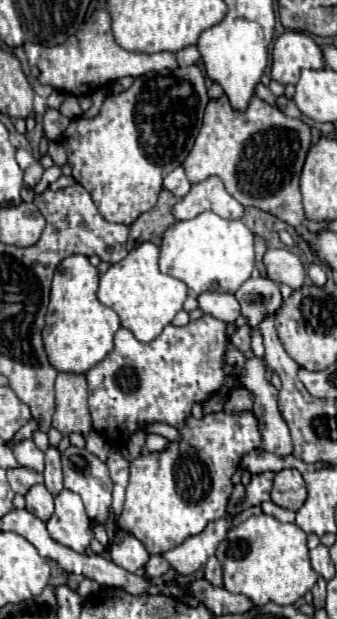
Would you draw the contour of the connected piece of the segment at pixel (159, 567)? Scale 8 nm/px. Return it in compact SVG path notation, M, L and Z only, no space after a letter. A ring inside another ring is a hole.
M150 556L148 564L144 568L144 572L148 576L164 576L168 570L170 570L170 564L162 556Z

